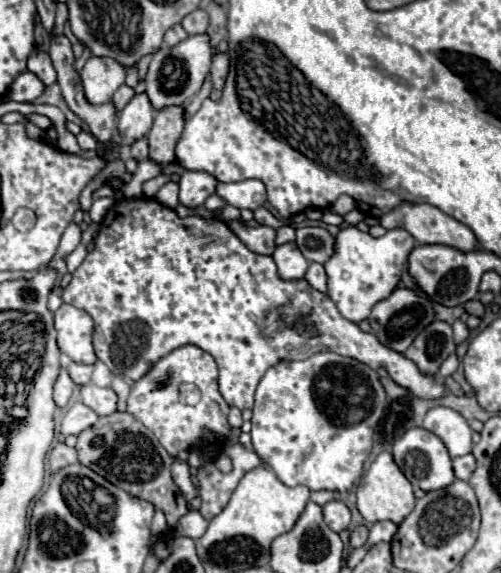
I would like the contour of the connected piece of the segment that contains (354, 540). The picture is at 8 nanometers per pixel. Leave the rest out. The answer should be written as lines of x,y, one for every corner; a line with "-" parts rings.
357,526
353,532
351,532
351,546
353,548
359,548
367,542
367,536
369,536
369,528
367,526

